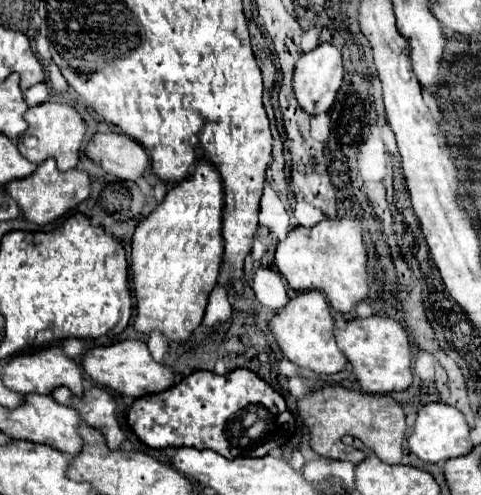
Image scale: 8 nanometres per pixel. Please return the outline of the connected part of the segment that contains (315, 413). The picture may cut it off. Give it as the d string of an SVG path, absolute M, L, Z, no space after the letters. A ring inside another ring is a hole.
M329 385L317 391L307 393L297 401L299 415L313 417L315 423L309 429L309 445L311 449L327 459L349 459L349 451L343 445L341 437L351 435L357 437L365 447L369 447L381 461L401 463L403 457L403 439L405 439L405 413L401 405L391 395L373 395L351 391L341 385Z

